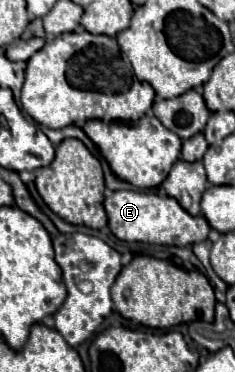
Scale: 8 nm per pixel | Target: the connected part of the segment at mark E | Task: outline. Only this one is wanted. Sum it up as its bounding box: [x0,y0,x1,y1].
[104,191,210,245]

